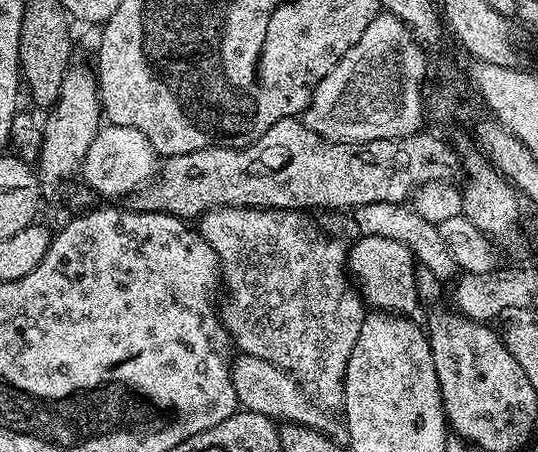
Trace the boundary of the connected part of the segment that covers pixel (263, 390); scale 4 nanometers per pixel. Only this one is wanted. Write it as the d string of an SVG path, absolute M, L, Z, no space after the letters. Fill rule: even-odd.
M238 353L237 359L232 359L231 373L233 387L237 401L244 409L253 410L256 414L262 414L272 418L281 424L296 424L310 426L313 430L332 435L334 415L330 411L322 410L305 389L294 380L283 368L271 364L267 360L259 360L259 356Z

